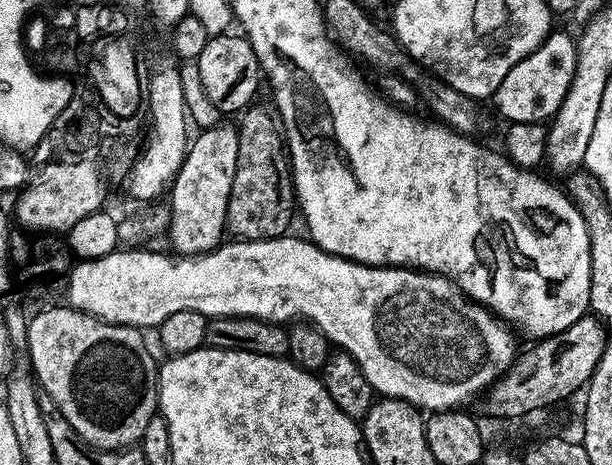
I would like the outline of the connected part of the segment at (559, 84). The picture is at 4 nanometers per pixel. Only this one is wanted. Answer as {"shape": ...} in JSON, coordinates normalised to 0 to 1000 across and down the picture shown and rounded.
{"shape":[[[904,69],[897,73],[895,84],[877,108],[866,112],[866,120],[846,129],[846,138],[840,138],[840,146],[833,146],[833,155],[827,155],[820,181],[810,191],[807,204],[807,222],[810,219],[812,232],[817,234],[819,249],[832,254],[828,260],[837,267],[846,262],[881,262],[889,267],[902,256],[912,241],[918,215],[925,215],[925,198],[931,189],[931,172],[938,172],[941,92],[943,84],[936,75],[933,82],[928,73]]]}

